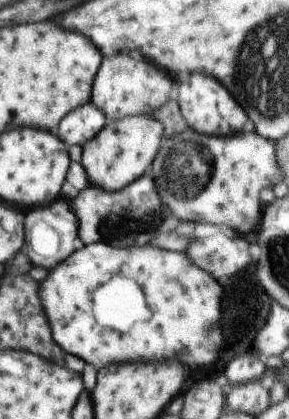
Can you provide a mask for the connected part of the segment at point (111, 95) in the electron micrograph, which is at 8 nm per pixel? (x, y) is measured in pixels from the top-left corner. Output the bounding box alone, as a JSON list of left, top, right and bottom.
[90,51,174,122]

